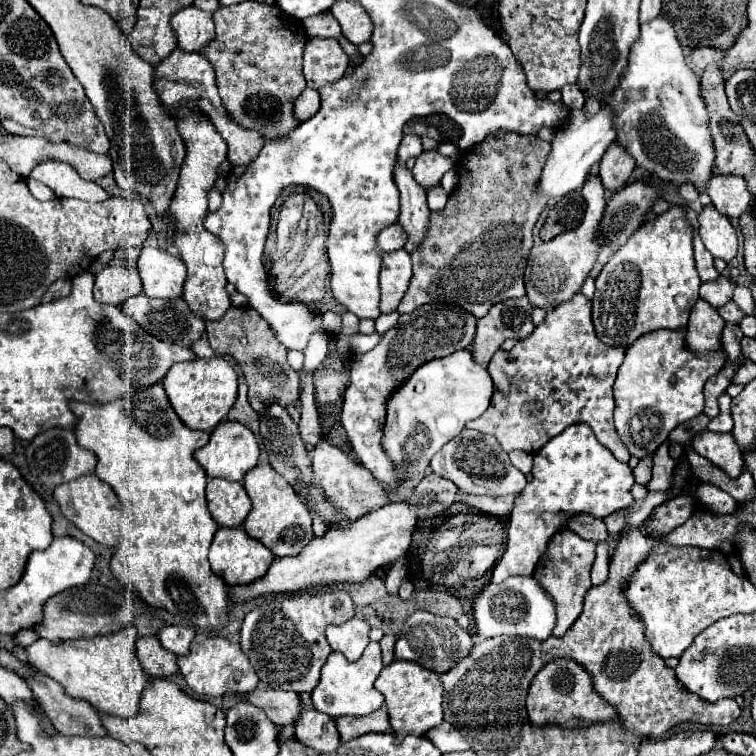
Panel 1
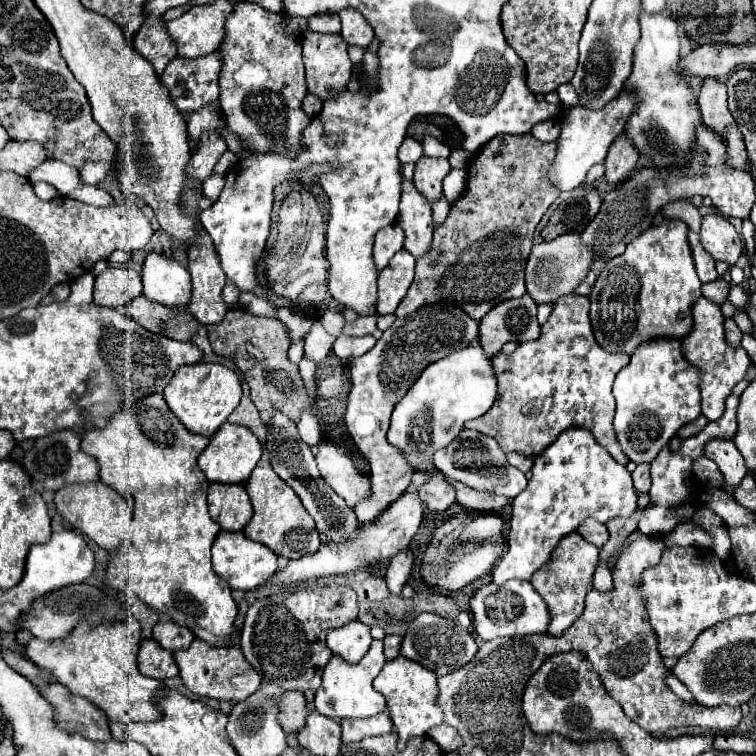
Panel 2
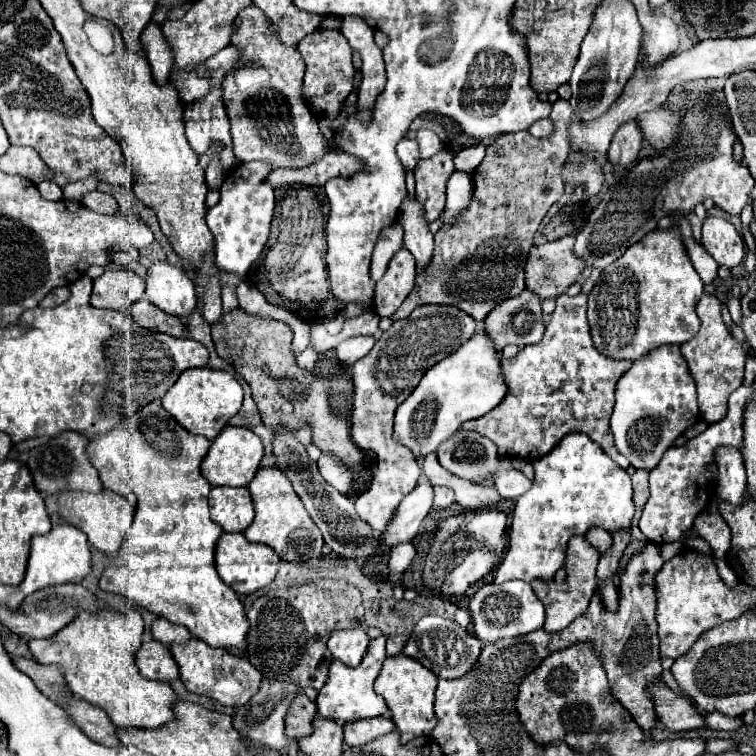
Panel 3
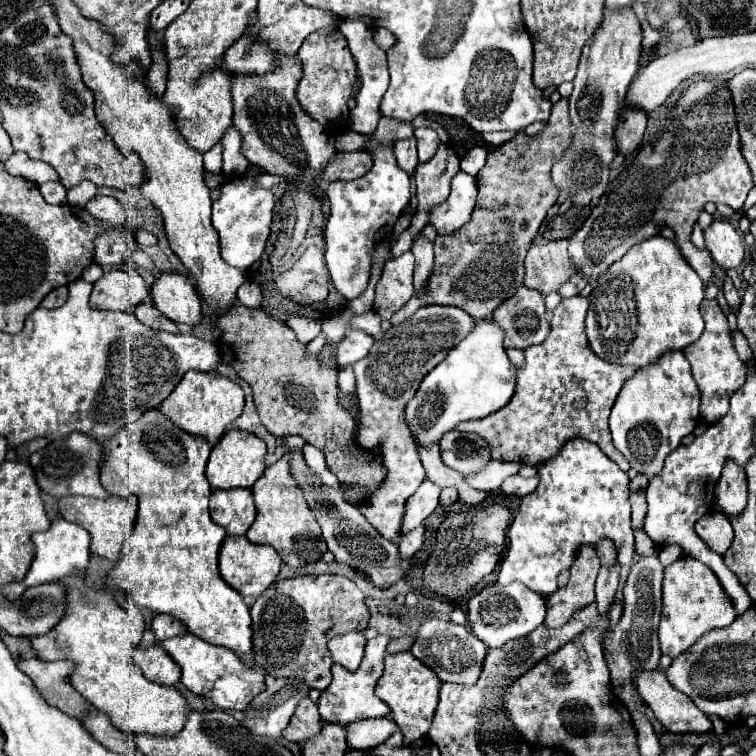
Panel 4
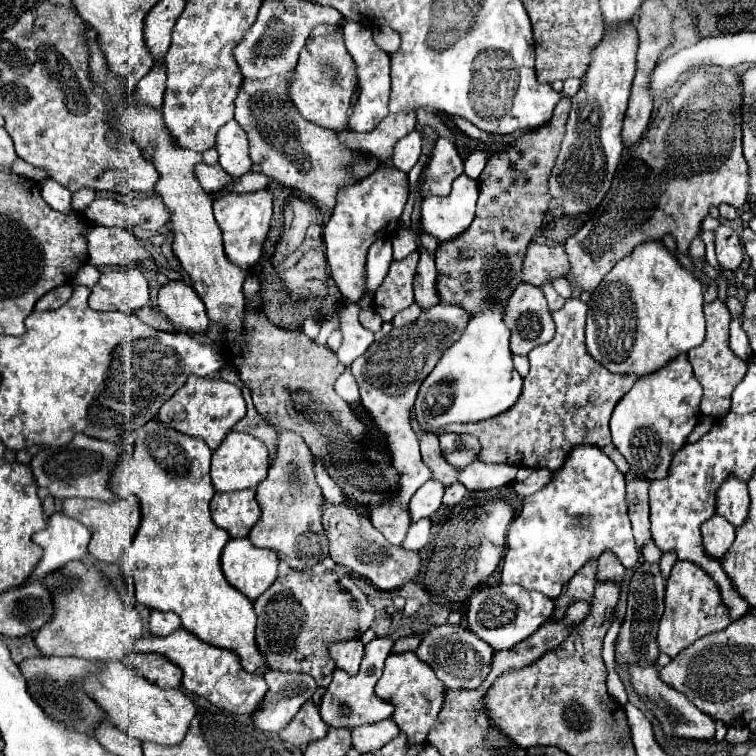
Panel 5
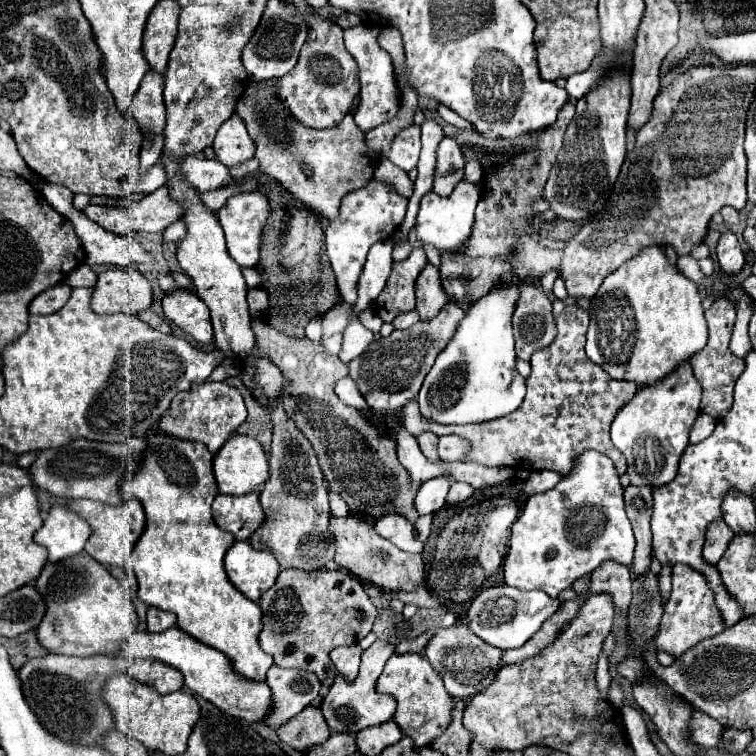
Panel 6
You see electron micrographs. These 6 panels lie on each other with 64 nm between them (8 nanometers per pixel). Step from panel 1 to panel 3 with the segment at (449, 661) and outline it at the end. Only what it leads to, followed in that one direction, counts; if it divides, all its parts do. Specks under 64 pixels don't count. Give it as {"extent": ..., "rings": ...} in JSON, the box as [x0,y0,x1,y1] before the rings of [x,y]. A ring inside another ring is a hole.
{"extent":[404,614,482,678],"rings":[[[428,614],[428,616],[422,616],[416,622],[416,626],[414,626],[414,630],[412,630],[412,634],[406,642],[404,654],[418,660],[426,668],[430,668],[438,678],[460,678],[476,662],[476,658],[480,654],[480,648],[482,648],[480,640],[470,636],[466,628],[458,626],[452,620]]]}

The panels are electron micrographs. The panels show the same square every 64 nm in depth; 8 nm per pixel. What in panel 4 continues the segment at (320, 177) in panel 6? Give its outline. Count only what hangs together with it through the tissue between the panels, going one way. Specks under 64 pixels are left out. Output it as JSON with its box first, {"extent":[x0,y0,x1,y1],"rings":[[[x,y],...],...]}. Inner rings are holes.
{"extent":[232,54,336,186],"rings":[[[274,54],[274,58],[276,68],[262,76],[232,74],[232,122],[242,136],[242,154],[250,164],[256,164],[270,174],[298,176],[310,186],[320,186],[314,184],[312,176],[336,154],[334,138],[328,138],[326,128],[306,116],[306,110],[296,102],[298,98],[294,92],[298,80],[302,80],[302,64],[298,56]]]}

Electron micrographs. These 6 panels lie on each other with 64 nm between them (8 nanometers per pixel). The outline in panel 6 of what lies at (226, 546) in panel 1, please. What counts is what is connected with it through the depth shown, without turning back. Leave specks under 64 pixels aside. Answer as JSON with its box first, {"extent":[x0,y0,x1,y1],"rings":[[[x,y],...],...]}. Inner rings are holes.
{"extent":[224,540,280,600],"rings":[[[236,540],[224,556],[228,580],[250,600],[258,600],[280,572],[278,560],[270,552],[258,552],[248,540]]]}

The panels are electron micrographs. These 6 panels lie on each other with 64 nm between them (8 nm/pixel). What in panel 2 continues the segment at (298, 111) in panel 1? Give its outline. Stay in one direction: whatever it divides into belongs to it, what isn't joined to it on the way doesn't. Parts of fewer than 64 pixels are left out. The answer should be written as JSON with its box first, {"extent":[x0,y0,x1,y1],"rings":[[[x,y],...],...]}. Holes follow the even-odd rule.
{"extent":[302,93,322,118],"rings":[[[307,93],[302,103],[302,109],[305,114],[314,118],[322,110],[322,102],[318,102],[318,96]]]}

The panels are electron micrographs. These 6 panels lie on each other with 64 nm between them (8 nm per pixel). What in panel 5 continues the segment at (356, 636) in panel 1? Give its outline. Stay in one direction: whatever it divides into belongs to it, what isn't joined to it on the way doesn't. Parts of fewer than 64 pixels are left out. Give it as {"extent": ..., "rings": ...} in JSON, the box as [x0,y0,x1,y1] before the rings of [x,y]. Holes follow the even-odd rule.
{"extent":[330,638,364,674],"rings":[[[358,638],[334,642],[330,644],[330,656],[338,668],[346,670],[348,674],[356,674],[360,668],[360,660],[364,656],[364,644]]]}

